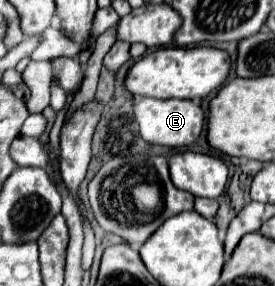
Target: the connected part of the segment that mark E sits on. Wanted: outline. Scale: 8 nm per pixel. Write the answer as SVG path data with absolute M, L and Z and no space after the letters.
M140 98L136 102L136 120L140 124L140 136L150 144L180 148L194 144L204 130L204 110L192 100L158 100L158 98Z

